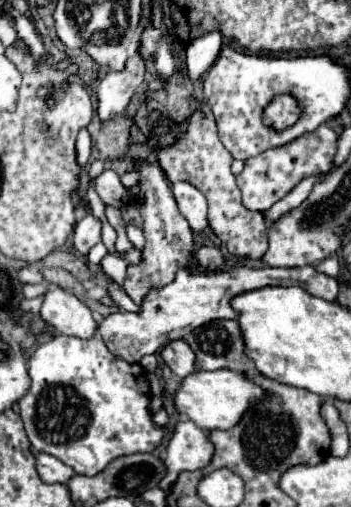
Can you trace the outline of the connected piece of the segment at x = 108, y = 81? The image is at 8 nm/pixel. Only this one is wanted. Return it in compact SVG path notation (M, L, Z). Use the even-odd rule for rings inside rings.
M137 53L127 59L123 71L111 71L105 75L105 79L97 87L97 99L99 99L99 119L111 119L117 113L123 113L135 95L137 87L141 85L145 77L145 59Z

